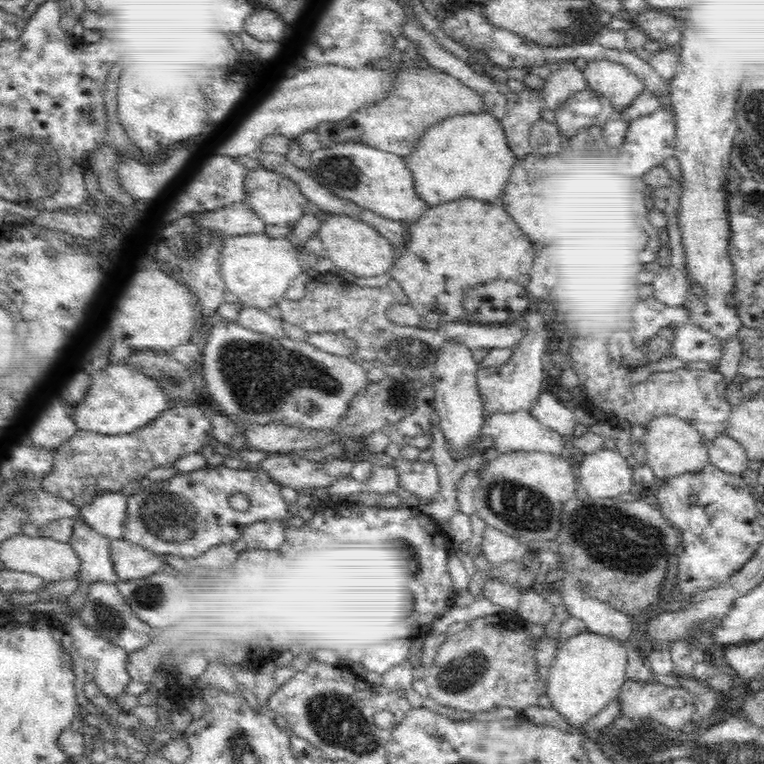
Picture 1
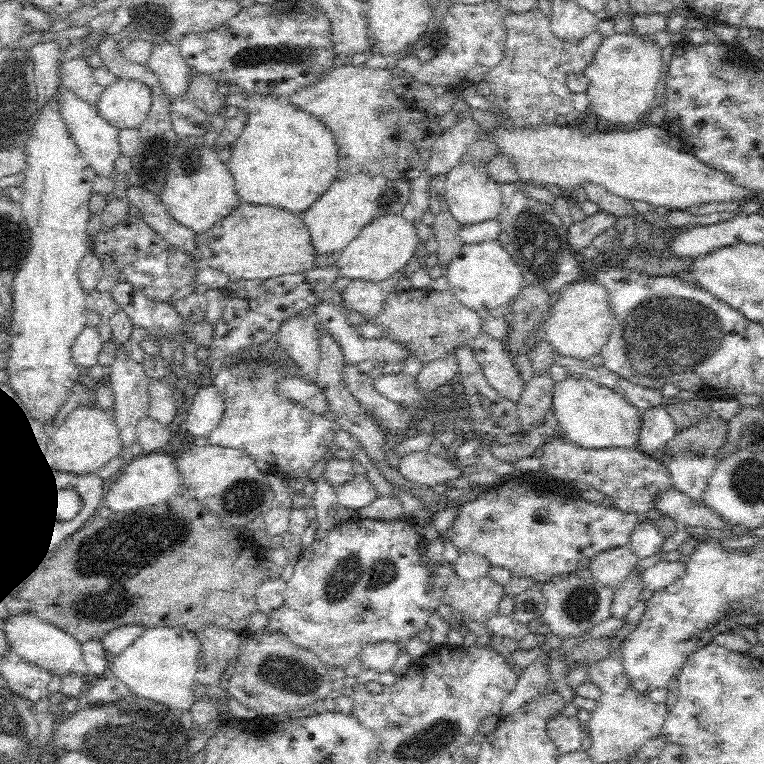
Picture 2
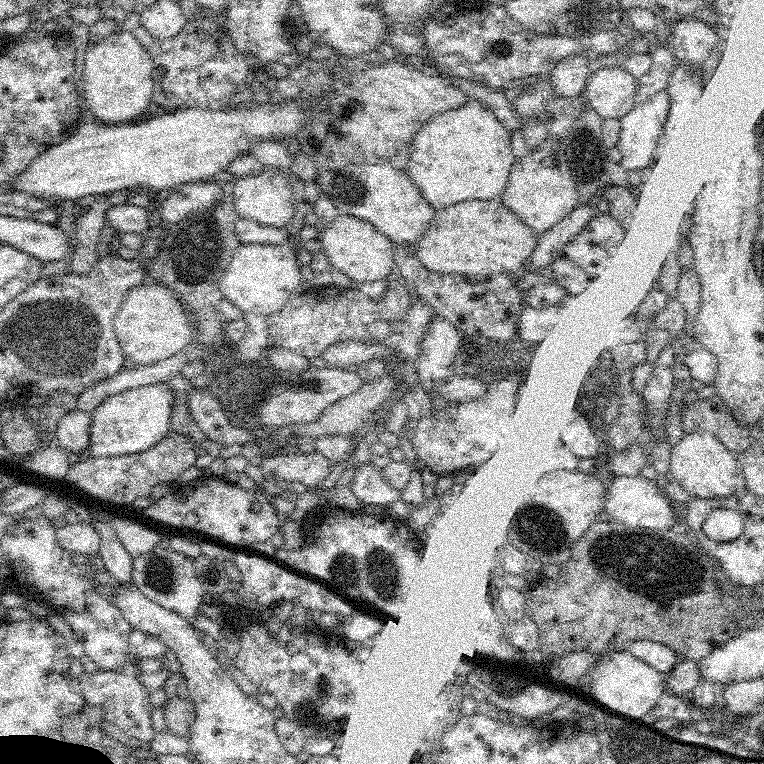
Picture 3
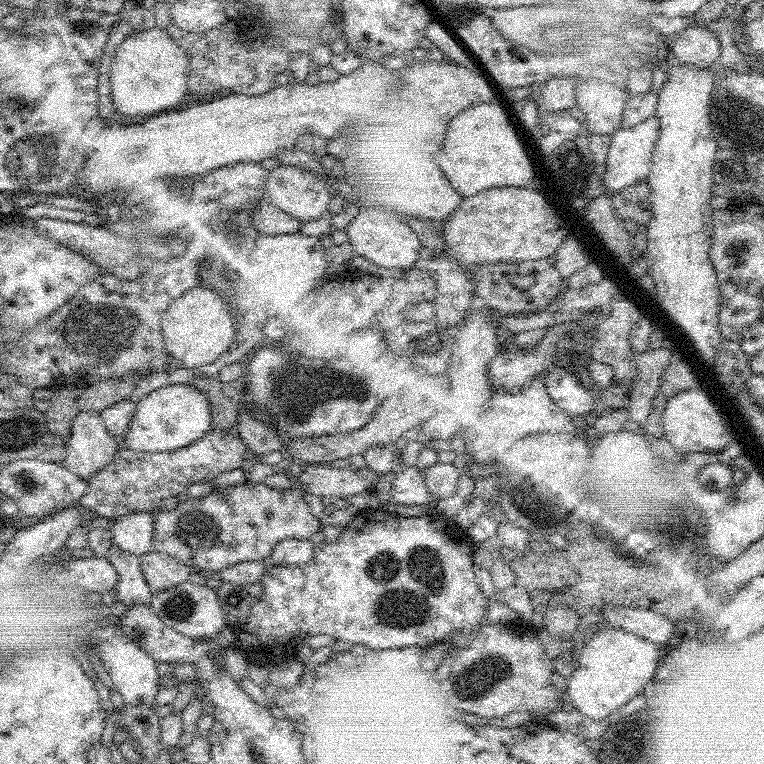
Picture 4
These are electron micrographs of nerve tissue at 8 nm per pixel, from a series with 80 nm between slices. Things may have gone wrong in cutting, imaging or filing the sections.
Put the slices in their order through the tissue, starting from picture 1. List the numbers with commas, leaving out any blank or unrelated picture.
1, 4, 3, 2

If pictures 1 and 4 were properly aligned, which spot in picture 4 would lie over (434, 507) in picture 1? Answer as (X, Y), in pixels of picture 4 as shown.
(455, 510)

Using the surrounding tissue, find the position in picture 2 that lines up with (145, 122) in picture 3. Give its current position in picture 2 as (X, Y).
(591, 129)

